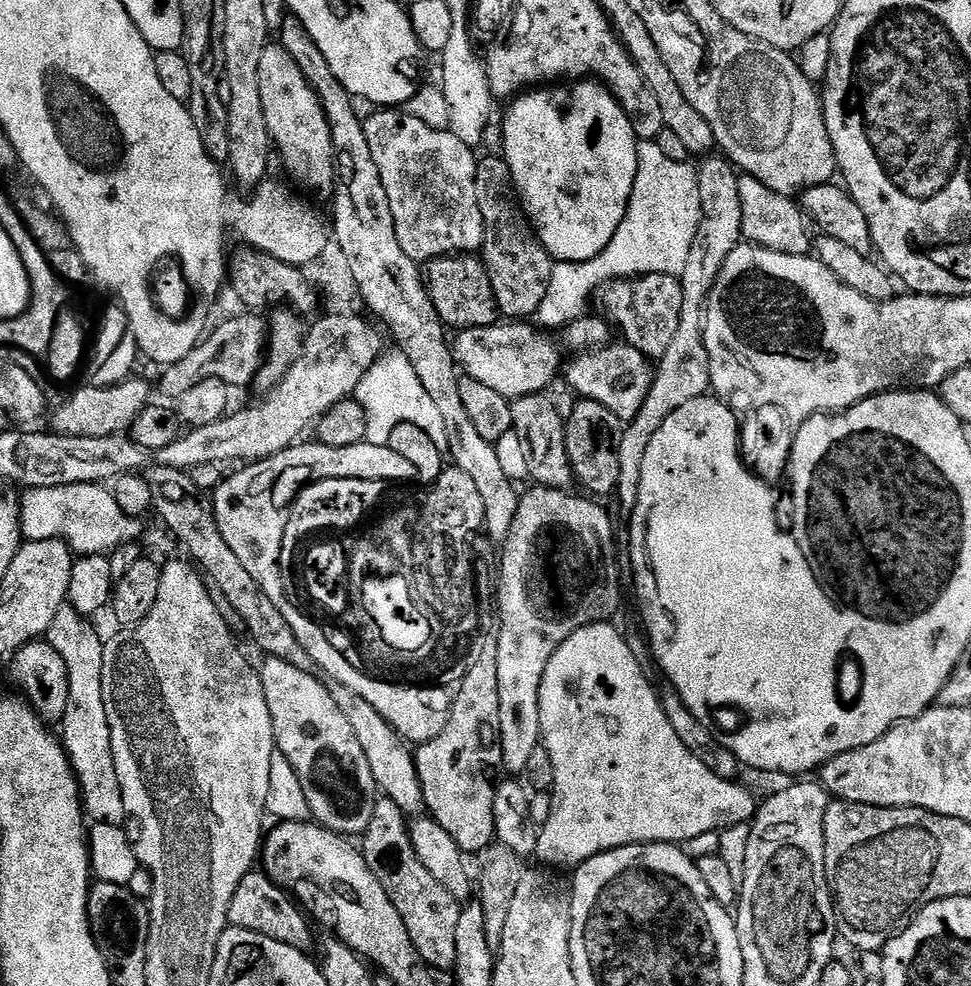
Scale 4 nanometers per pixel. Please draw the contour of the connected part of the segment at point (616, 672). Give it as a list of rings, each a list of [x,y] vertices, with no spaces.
[[[597,622],[577,628],[553,650],[550,662],[542,674],[542,686],[538,698],[538,718],[540,719],[542,747],[548,752],[553,768],[553,782],[550,789],[552,809],[550,818],[546,818],[546,822],[539,829],[534,856],[542,863],[549,864],[549,866],[544,865],[549,869],[569,868],[572,870],[598,854],[621,848],[627,844],[674,844],[680,846],[685,840],[698,838],[698,834],[720,832],[738,823],[749,823],[755,817],[758,807],[758,800],[755,800],[740,785],[740,782],[730,781],[714,770],[706,770],[706,766],[702,766],[702,762],[698,762],[698,758],[694,758],[694,754],[690,754],[690,750],[686,750],[686,746],[682,746],[682,738],[678,738],[678,734],[674,734],[674,726],[670,726],[670,722],[666,718],[657,689],[652,689],[653,681],[642,672],[641,666],[638,666],[638,660],[634,658],[627,646],[625,633],[611,628],[612,626],[608,622]]]

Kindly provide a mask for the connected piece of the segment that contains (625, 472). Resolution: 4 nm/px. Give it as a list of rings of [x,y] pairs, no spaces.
[[[712,154],[699,161],[696,177],[700,195],[700,225],[694,246],[690,246],[690,258],[686,258],[686,266],[678,277],[684,291],[678,330],[666,354],[659,357],[655,365],[652,385],[640,412],[633,420],[627,421],[625,428],[628,429],[625,432],[623,429],[618,436],[620,473],[615,495],[620,496],[621,502],[628,506],[635,505],[638,498],[642,458],[646,458],[646,446],[650,446],[650,438],[654,438],[658,426],[662,426],[662,422],[666,422],[668,415],[678,410],[678,406],[686,406],[686,402],[709,391],[712,379],[708,373],[708,355],[704,345],[704,306],[718,274],[724,269],[726,258],[742,240],[742,210],[738,202],[740,176],[737,169],[723,155]]]

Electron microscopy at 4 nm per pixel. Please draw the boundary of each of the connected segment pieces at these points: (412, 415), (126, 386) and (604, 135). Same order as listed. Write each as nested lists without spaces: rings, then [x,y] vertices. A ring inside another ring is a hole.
[[[385,350],[372,365],[370,370],[358,382],[354,399],[362,406],[366,414],[366,440],[374,446],[388,446],[388,439],[394,426],[399,424],[413,424],[418,430],[426,430],[430,438],[439,445],[445,443],[444,427],[438,410],[430,394],[418,382],[418,374],[414,374],[414,366],[406,358],[406,354],[399,350]]]
[[[124,378],[105,388],[81,386],[52,416],[51,427],[63,436],[115,436],[131,429],[136,415],[150,403],[144,380]]]
[[[581,78],[575,82],[560,82],[555,86],[536,86],[523,94],[517,95],[511,101],[508,113],[504,116],[504,152],[502,159],[508,163],[508,169],[512,175],[512,187],[516,189],[521,208],[524,209],[528,223],[532,225],[540,245],[547,250],[553,261],[565,264],[577,264],[594,258],[614,238],[618,226],[628,209],[628,199],[634,190],[634,178],[638,174],[638,141],[634,134],[634,126],[630,126],[630,118],[622,110],[611,92],[603,84],[592,78]]]

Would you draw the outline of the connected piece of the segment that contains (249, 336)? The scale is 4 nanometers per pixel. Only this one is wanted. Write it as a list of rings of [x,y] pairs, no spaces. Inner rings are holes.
[[[245,314],[223,322],[213,332],[207,333],[200,343],[194,345],[186,358],[178,358],[178,362],[167,365],[160,376],[160,392],[169,396],[172,402],[180,400],[186,390],[194,390],[198,382],[221,380],[229,389],[244,388],[255,381],[260,365],[264,363],[266,345],[270,339],[266,320],[260,314]]]

